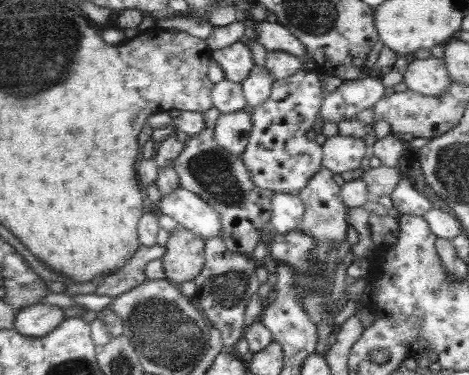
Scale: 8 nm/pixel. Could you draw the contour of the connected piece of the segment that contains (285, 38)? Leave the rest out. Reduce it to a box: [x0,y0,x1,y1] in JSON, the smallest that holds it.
[256,18,308,62]

